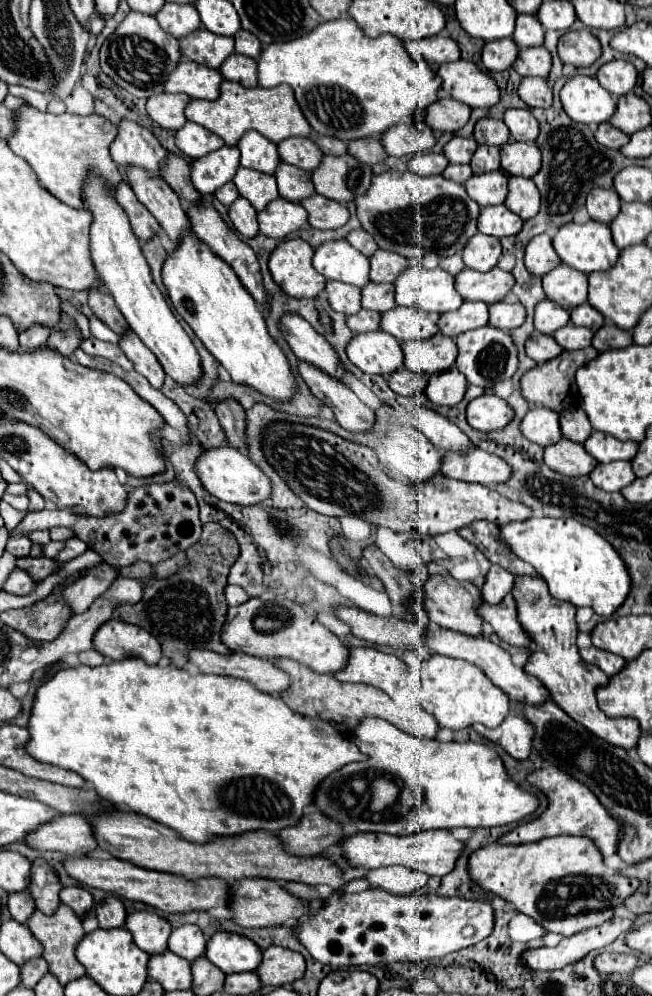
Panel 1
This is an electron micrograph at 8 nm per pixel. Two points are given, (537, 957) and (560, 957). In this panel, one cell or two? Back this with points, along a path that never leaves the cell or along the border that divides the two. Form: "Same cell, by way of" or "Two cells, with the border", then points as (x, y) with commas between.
Same cell, by way of (549, 959)

